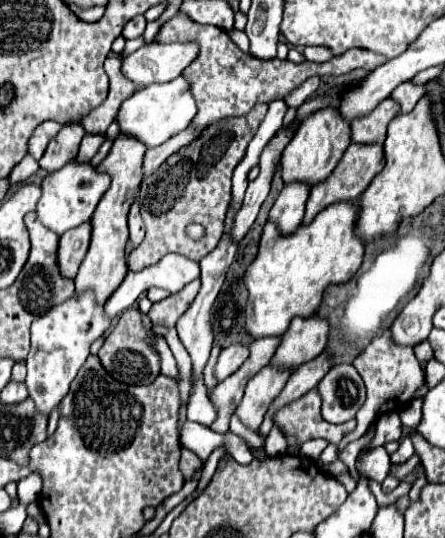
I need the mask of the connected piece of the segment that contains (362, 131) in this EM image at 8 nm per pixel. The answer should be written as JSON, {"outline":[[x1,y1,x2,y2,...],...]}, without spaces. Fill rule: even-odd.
{"outline":[[386,98,368,116,352,122,352,142,356,144,382,144,386,138,386,126,396,116,398,104]]}

